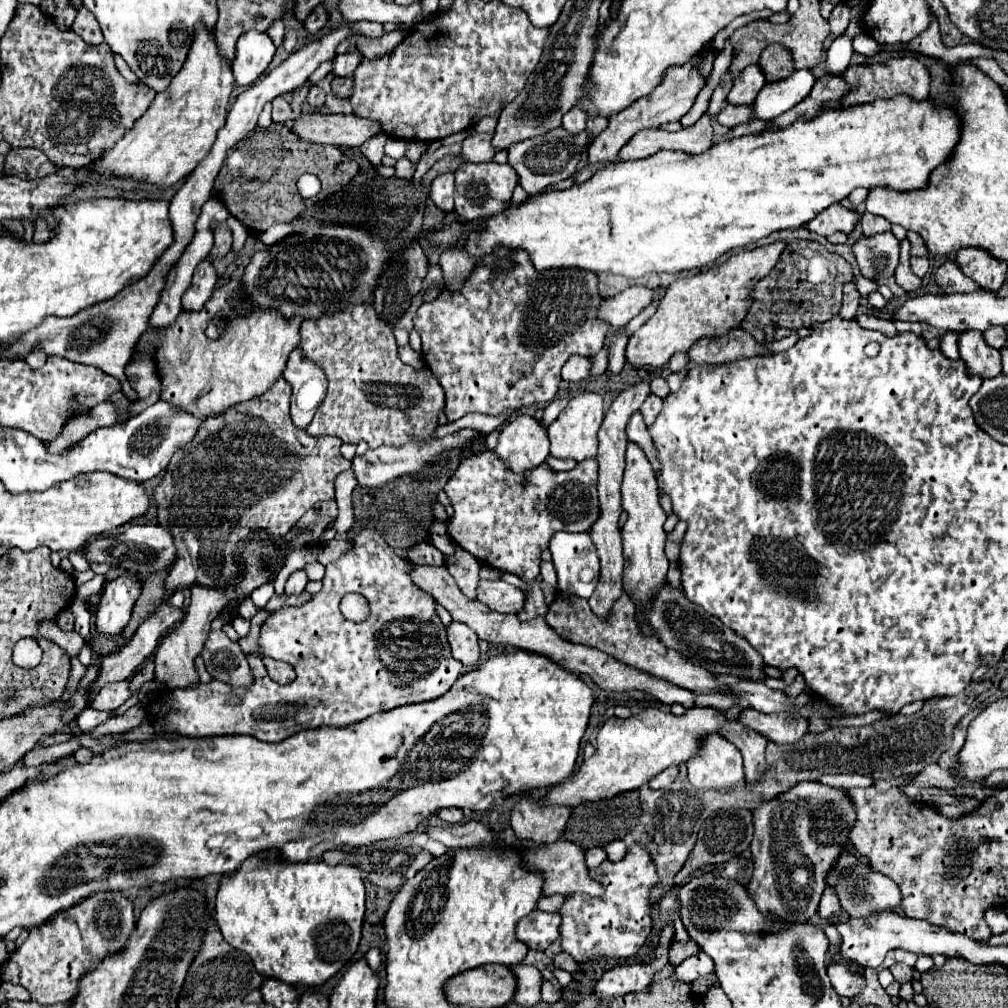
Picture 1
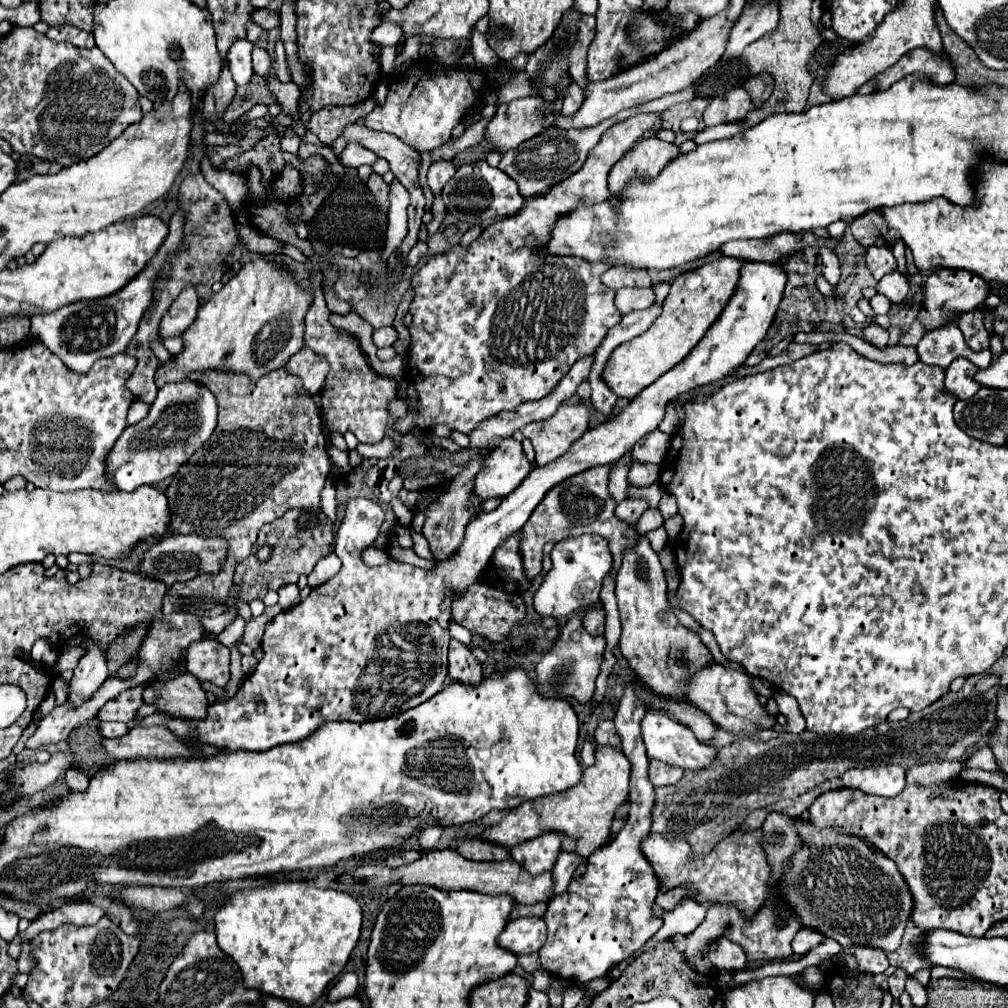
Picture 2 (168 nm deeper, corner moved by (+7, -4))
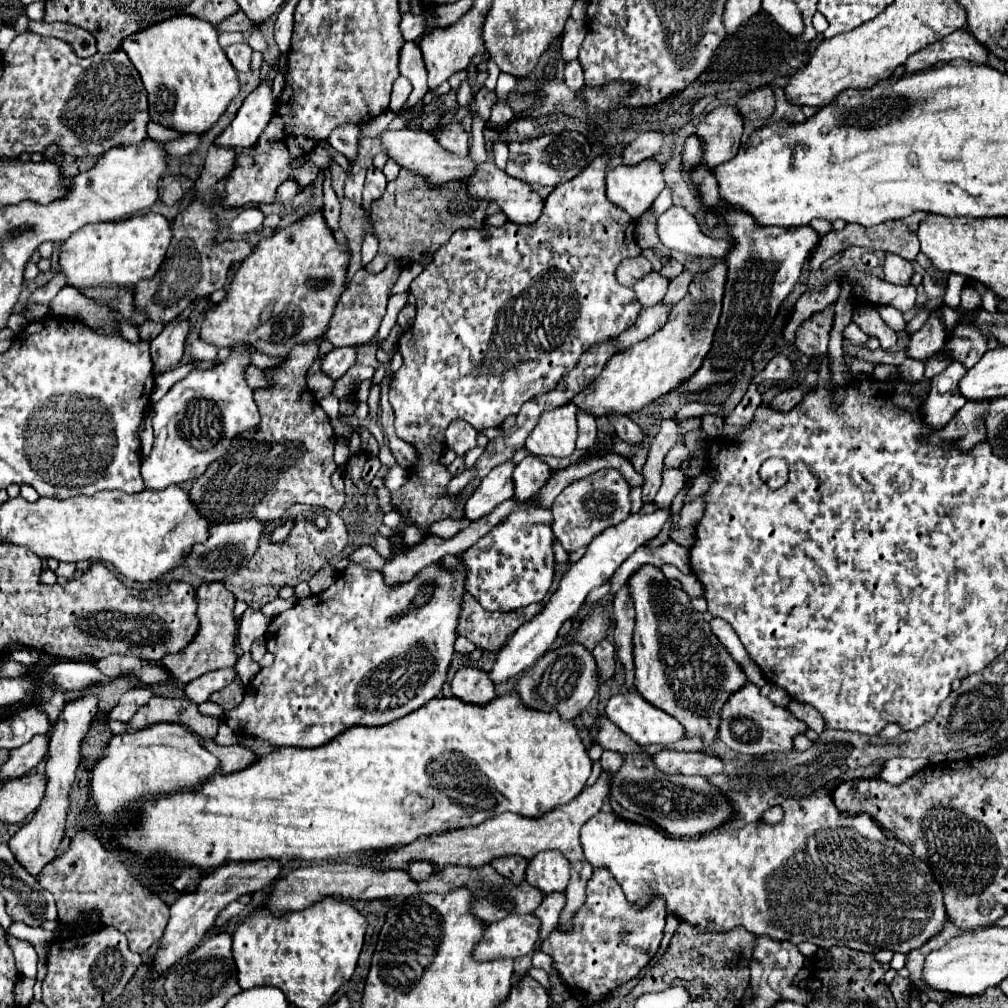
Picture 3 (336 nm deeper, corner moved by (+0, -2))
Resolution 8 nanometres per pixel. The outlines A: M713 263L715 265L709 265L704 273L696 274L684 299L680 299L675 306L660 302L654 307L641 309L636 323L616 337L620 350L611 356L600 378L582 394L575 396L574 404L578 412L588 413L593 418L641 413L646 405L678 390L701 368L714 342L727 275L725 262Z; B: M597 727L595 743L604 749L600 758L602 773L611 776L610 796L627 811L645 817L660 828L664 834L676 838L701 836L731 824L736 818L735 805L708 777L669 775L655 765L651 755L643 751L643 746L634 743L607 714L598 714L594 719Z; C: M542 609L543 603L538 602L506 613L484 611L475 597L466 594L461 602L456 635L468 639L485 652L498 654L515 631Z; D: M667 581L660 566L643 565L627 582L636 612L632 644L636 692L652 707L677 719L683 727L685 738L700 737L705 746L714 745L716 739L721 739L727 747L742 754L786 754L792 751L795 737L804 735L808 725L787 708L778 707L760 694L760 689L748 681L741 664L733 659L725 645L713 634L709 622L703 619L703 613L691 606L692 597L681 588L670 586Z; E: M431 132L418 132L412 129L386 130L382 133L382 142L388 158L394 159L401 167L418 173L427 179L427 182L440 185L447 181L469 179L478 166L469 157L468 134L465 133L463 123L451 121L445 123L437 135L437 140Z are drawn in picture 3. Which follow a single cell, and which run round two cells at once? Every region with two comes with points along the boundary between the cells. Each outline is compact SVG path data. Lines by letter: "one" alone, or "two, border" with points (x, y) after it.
A: two, border (671, 307), (662, 327), (644, 339), (638, 340), (631, 346), (627, 345), (620, 350)
B: two, border (604, 750), (613, 750), (622, 759), (620, 767), (611, 776)
C: one
D: two, border (749, 683), (737, 690), (724, 703), (721, 709), (721, 721), (717, 733), (718, 738)
E: two, border (437, 139), (445, 149), (457, 155), (467, 155)

